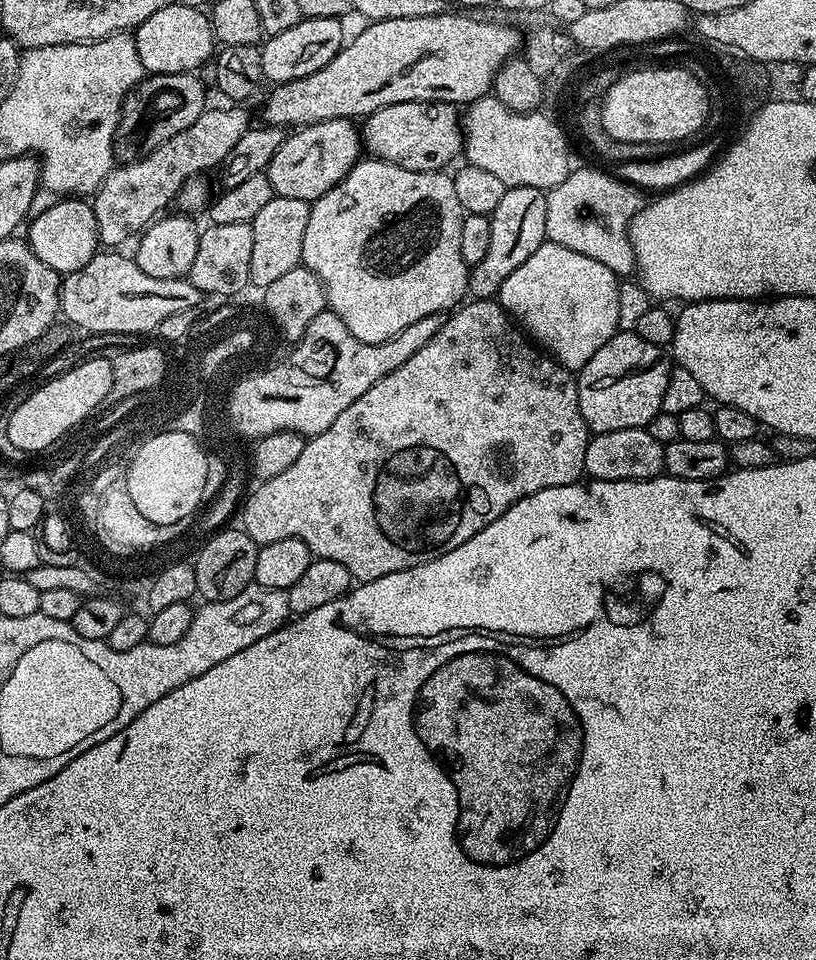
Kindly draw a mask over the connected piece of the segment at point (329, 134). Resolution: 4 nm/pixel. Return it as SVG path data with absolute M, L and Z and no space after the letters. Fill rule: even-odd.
M348 118L323 120L285 135L282 146L278 146L278 154L270 158L266 169L273 193L311 202L342 182L362 156L362 132L352 124L355 123Z

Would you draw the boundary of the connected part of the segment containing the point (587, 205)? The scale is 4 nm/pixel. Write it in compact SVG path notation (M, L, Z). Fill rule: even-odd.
M577 167L558 186L554 186L547 193L546 202L546 237L551 243L566 246L566 250L574 250L578 254L586 254L586 258L594 258L594 262L602 262L615 272L617 277L628 278L636 272L636 259L628 241L628 227L634 214L642 207L641 193L631 184L624 183L615 175L607 176L596 168Z

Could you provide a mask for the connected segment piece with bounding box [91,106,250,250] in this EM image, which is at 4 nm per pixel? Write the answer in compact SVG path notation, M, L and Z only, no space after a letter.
M209 107L193 124L186 126L182 134L174 134L170 142L162 142L153 152L129 159L121 168L120 165L113 167L91 201L98 238L105 249L119 249L119 244L126 243L132 235L143 233L167 209L164 207L175 201L186 181L223 165L230 150L234 150L234 142L250 127L248 112L244 109L247 107L224 107L228 108Z

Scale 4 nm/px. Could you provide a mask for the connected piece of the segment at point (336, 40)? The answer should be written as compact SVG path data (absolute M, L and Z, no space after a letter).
M301 18L294 26L290 26L290 30L282 30L282 34L267 37L260 48L264 80L267 83L270 82L269 85L272 86L289 84L322 70L322 66L326 66L326 62L334 59L346 43L346 35L344 36L342 25L343 23L340 20L334 18Z

